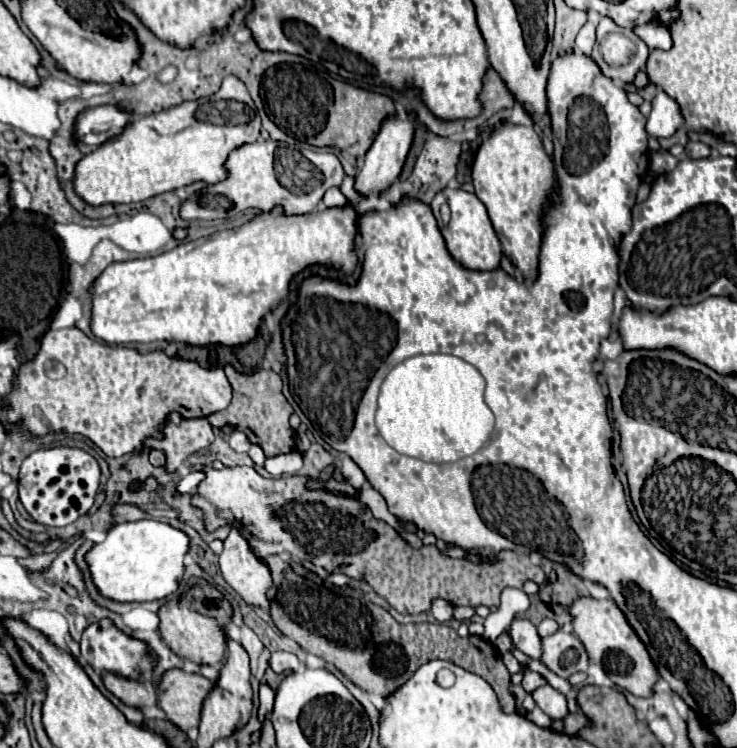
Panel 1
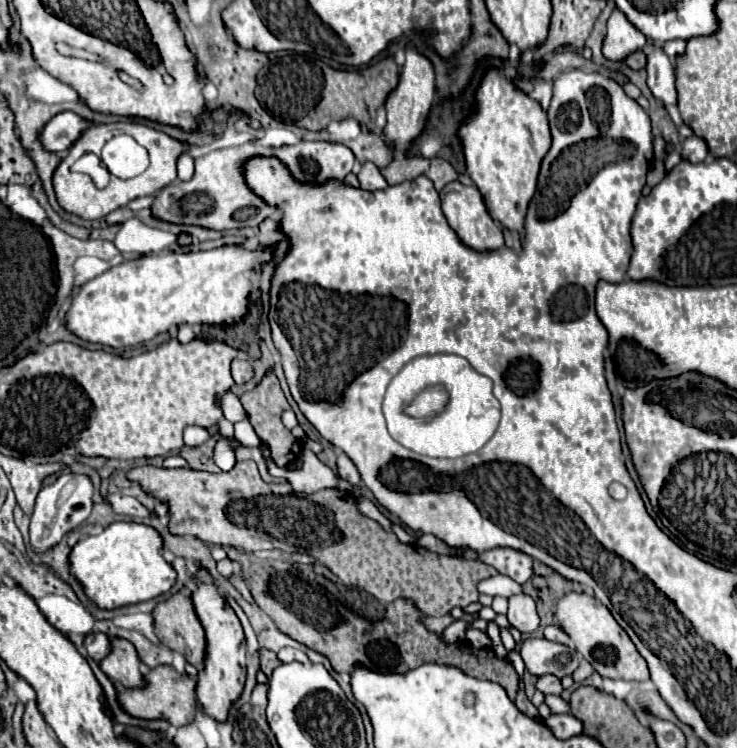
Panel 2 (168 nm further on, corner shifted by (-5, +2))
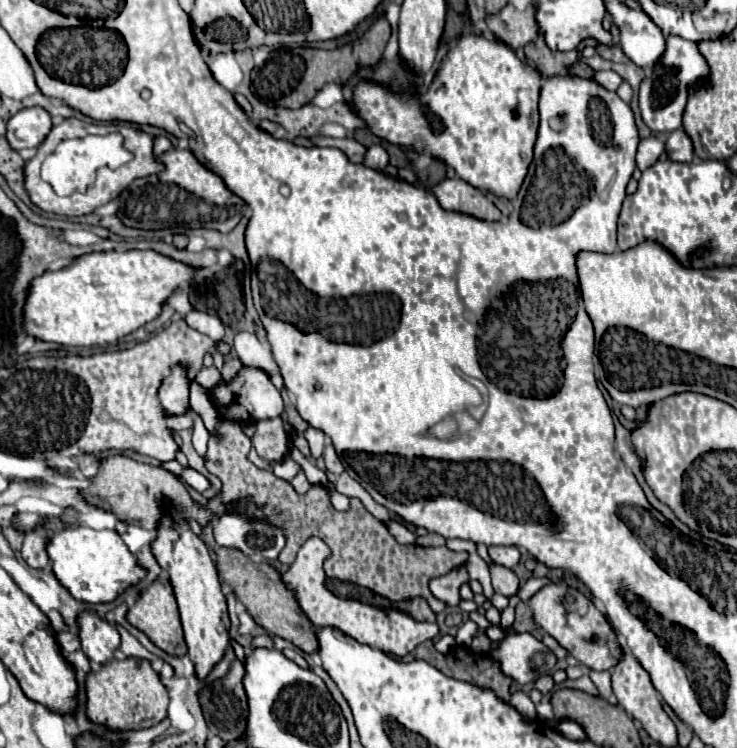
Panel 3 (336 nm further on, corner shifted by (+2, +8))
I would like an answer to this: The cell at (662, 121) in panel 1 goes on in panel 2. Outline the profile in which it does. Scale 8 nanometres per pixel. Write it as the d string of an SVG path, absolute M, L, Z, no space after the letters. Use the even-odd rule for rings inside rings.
M655 48L647 56L647 84L655 96L663 104L663 108L677 104L677 90L675 90L675 68L673 58L669 58L661 48Z

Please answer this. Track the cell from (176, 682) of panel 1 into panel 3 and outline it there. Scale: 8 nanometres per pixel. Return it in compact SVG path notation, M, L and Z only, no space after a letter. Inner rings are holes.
M142 658L108 660L98 672L88 672L86 676L86 716L90 722L110 730L150 728L166 718L168 702L168 690L162 686L150 662Z

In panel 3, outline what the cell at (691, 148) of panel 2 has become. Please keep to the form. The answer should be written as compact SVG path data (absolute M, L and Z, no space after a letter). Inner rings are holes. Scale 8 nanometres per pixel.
M674 130L666 140L666 154L674 162L692 162L694 160L694 148L692 140L684 130Z

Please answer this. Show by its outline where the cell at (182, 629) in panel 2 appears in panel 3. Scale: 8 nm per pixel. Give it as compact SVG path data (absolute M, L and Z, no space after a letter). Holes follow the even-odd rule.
M166 576L156 578L142 594L140 598L134 602L134 606L128 608L126 612L126 620L136 626L140 632L144 632L160 650L164 650L166 654L172 656L184 656L186 654L186 642L184 642L184 632L182 632L182 624L180 624L180 616L178 616L178 606L176 606L176 598L170 586L170 580Z

